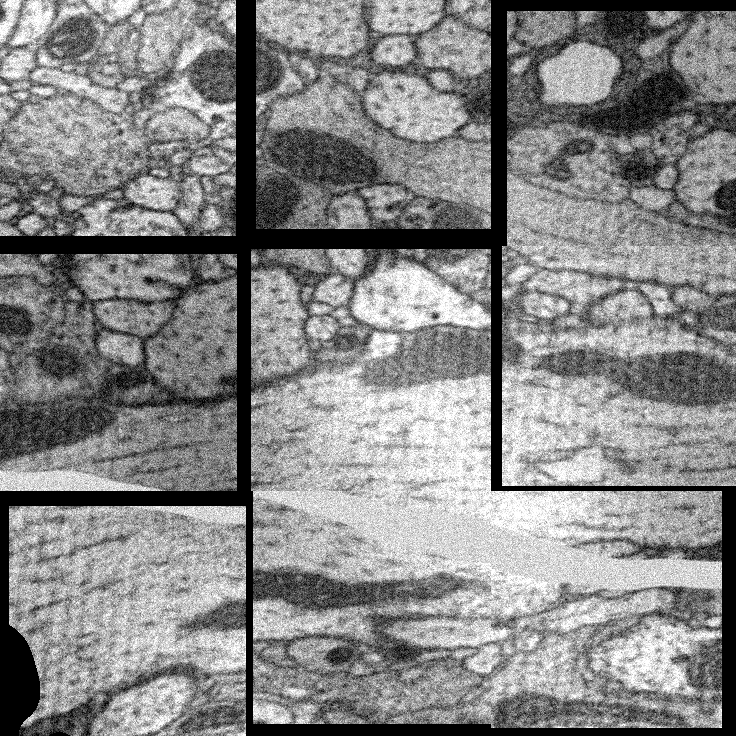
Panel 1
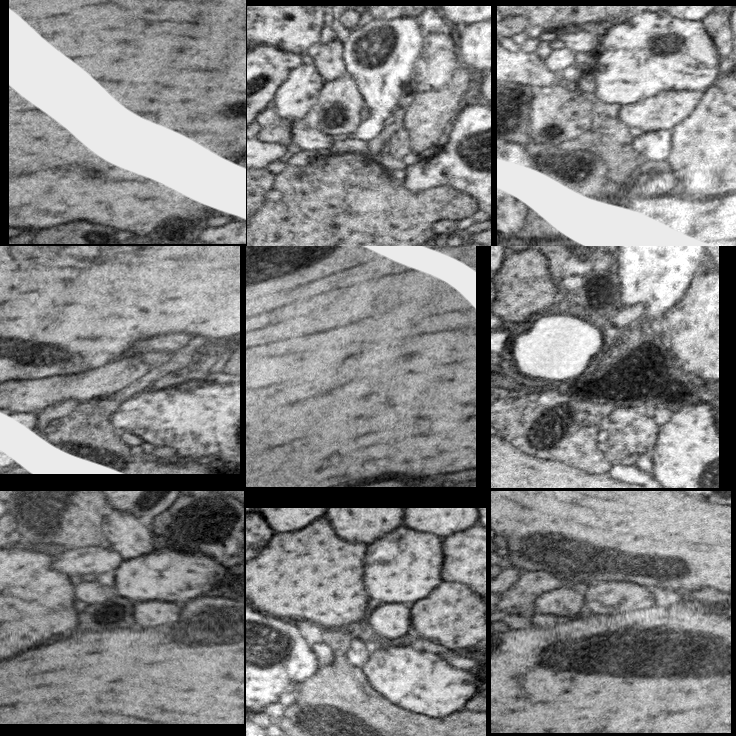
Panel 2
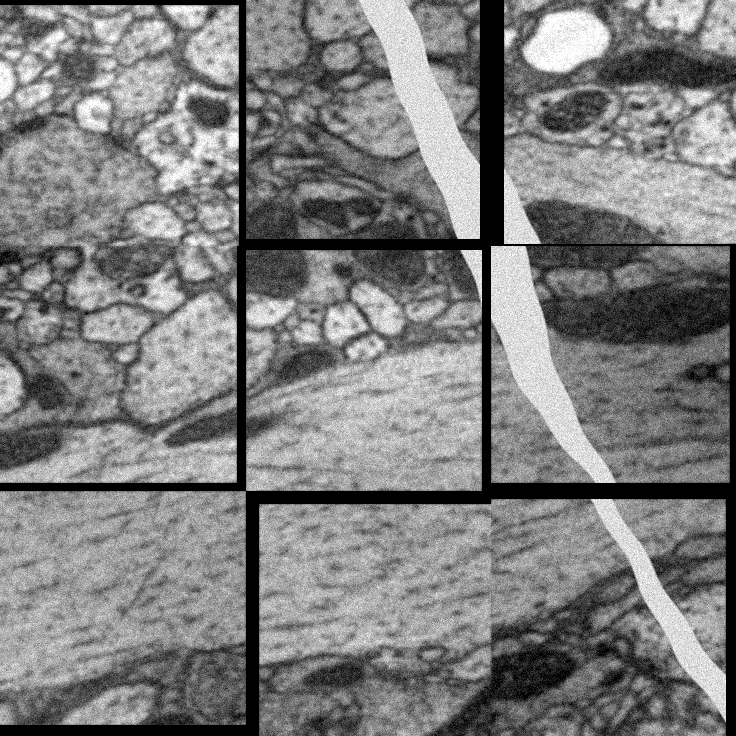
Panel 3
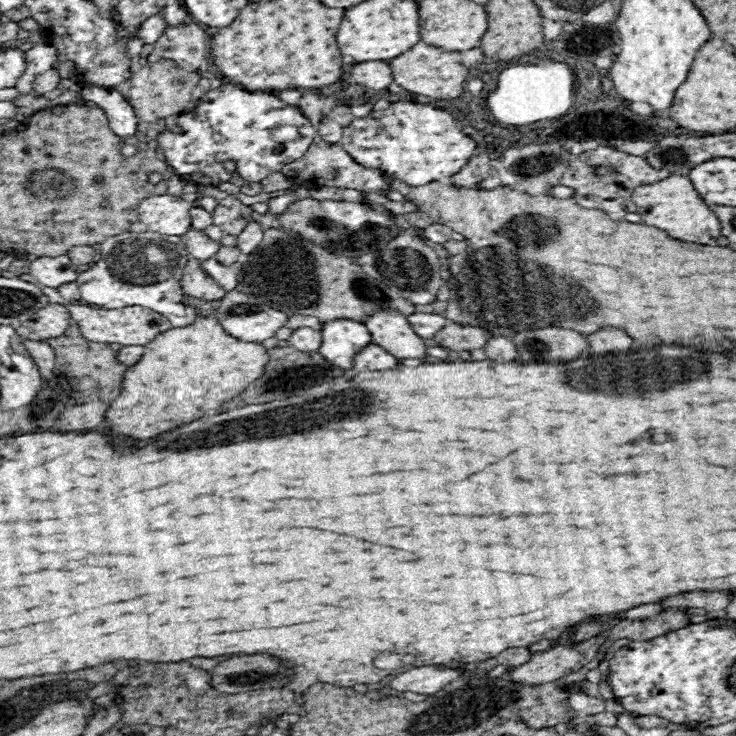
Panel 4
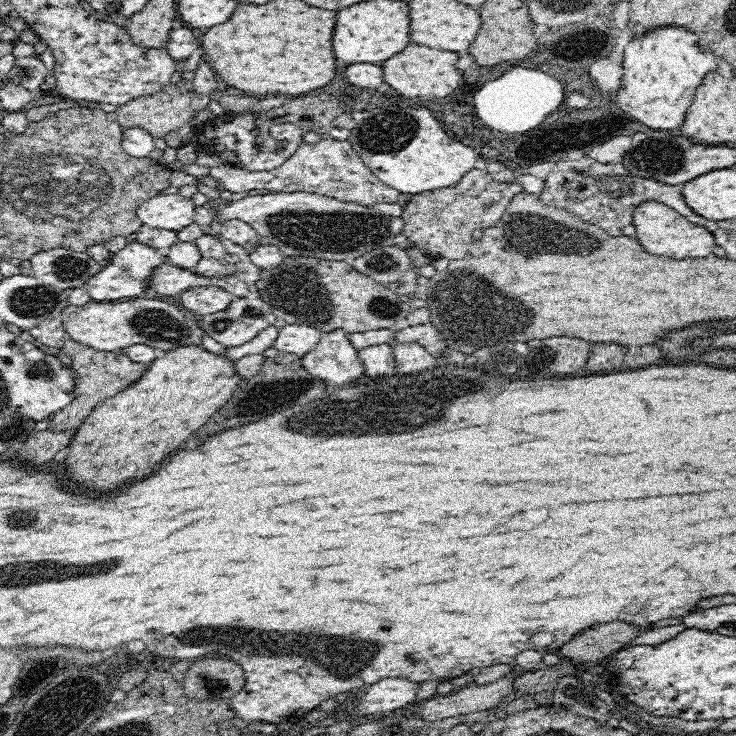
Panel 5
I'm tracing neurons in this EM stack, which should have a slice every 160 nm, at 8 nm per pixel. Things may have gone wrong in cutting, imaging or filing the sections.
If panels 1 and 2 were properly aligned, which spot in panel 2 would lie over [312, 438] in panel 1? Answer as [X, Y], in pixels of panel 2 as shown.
[90, 697]

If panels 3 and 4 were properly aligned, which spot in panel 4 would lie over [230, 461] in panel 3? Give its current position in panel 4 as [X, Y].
[226, 471]

